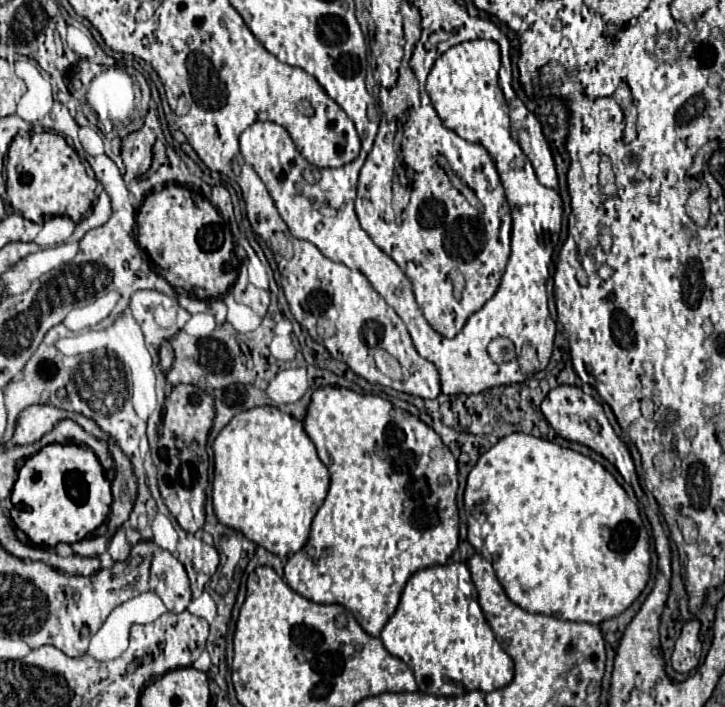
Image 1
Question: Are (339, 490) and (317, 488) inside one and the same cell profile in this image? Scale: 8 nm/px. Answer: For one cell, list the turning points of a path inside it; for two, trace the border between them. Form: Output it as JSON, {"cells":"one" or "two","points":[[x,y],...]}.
{"cells":"two","points":[[307,542],[314,516],[316,516],[320,506],[326,500],[328,490],[330,489],[330,473],[328,468],[318,458],[316,447],[308,435]]}

